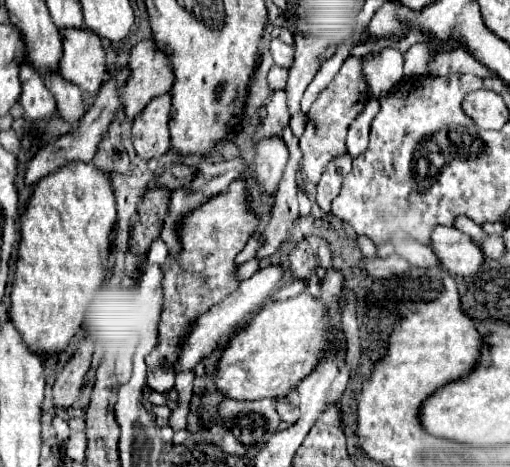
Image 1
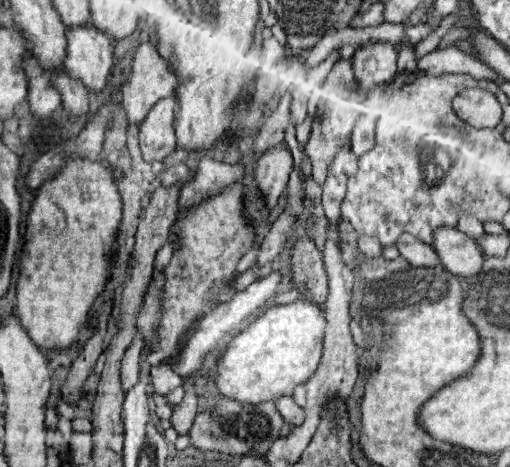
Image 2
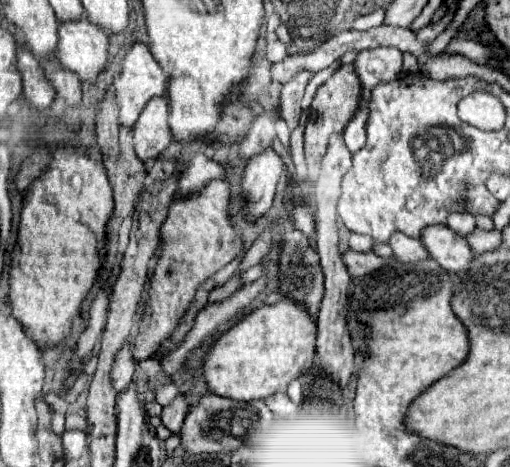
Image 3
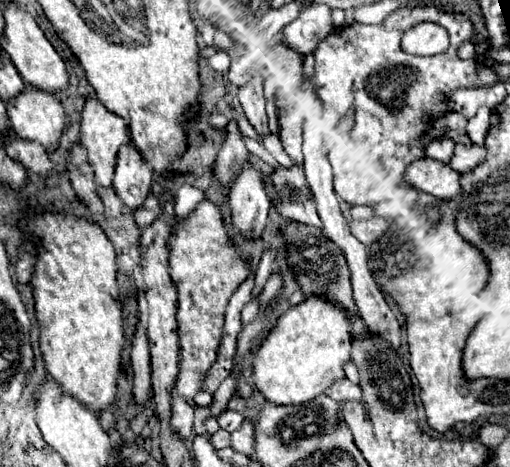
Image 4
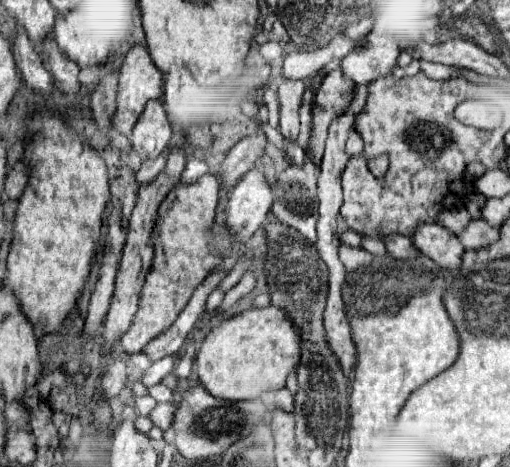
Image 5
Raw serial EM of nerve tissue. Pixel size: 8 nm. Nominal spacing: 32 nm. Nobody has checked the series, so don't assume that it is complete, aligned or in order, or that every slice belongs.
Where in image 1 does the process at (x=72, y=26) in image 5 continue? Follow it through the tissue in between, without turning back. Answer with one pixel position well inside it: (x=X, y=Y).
(x=83, y=56)

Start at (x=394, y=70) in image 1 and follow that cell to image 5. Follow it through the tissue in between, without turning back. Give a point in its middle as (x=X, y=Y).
(x=376, y=60)

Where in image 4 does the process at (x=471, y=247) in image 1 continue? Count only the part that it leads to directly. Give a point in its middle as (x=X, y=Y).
(x=437, y=178)

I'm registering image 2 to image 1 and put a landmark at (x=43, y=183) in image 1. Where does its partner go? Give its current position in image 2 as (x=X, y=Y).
(x=49, y=185)

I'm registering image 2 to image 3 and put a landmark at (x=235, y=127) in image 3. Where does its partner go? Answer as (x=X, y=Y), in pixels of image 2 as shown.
(x=241, y=129)

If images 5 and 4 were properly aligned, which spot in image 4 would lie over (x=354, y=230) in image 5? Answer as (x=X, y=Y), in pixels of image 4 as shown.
(x=356, y=203)

